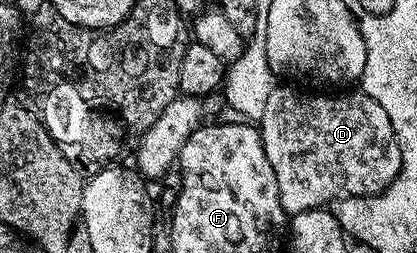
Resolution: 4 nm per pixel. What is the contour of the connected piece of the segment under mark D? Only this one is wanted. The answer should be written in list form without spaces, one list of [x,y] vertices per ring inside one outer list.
[[[277,85],[259,118],[263,149],[279,185],[279,201],[289,217],[352,195],[377,195],[401,171],[401,150],[391,117],[379,101],[364,93],[313,94],[317,95]]]

